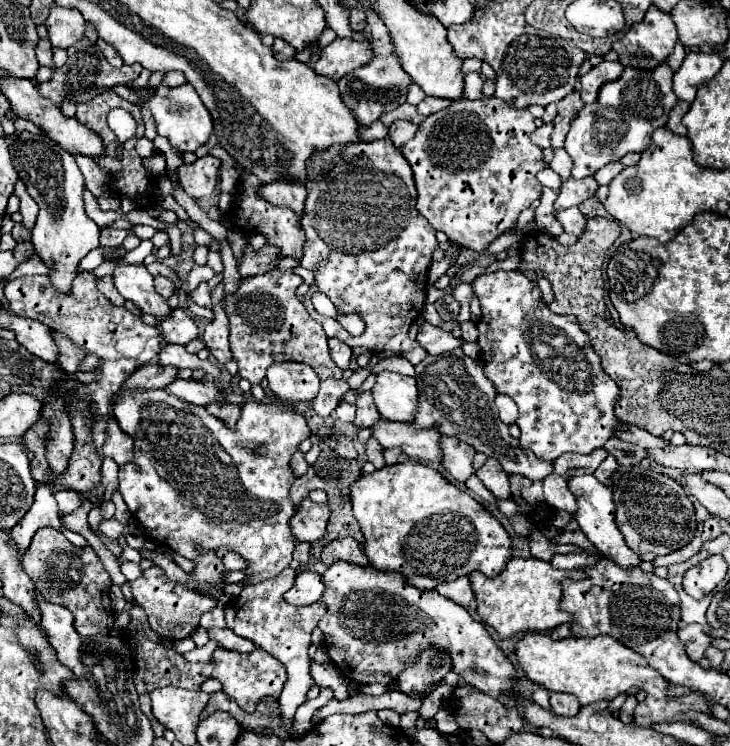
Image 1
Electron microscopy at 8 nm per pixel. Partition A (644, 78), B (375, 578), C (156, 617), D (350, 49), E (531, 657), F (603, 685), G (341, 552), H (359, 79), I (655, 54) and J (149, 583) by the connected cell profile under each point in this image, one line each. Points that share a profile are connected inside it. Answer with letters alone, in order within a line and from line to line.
A
B
C J
D
E F
G
H
I

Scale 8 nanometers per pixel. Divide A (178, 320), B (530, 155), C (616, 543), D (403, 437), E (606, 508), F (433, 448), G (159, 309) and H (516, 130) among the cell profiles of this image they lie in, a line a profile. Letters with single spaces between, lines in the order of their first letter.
A
B H
C E
D F
G

